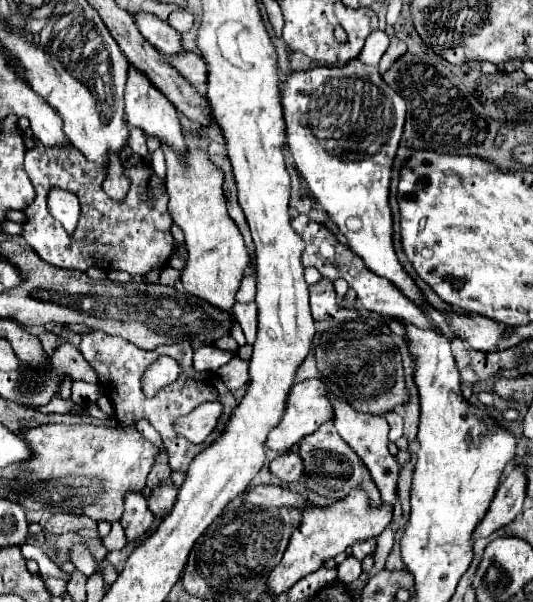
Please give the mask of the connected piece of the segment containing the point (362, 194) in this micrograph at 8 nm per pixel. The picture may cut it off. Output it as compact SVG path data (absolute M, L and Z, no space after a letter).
M352 60L346 66L318 66L308 72L290 74L282 84L282 108L288 134L286 148L290 150L312 196L338 226L340 234L346 238L346 244L364 260L366 268L382 278L388 278L412 302L424 304L422 290L404 272L392 246L392 210L388 204L388 190L390 168L406 118L404 100L382 80L378 68Z

